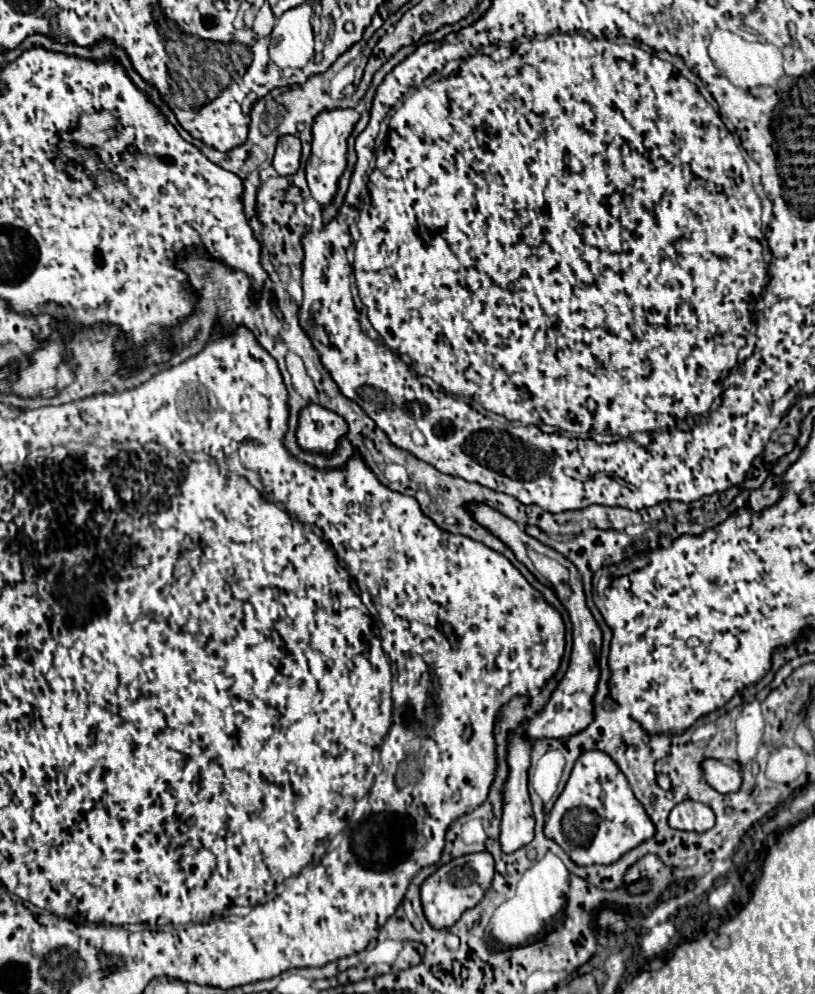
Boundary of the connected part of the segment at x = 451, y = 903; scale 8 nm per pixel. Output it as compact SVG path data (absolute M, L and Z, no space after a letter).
M488 852L464 854L460 858L450 860L448 864L438 866L438 870L420 884L422 910L430 926L440 930L440 928L450 928L452 924L456 924L458 918L468 908L474 908L480 902L480 898L484 896L484 888L488 888L492 882L492 876L494 876L494 860Z

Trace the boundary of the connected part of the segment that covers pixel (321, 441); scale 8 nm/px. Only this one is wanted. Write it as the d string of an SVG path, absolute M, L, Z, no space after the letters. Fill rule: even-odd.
M308 404L300 412L298 444L308 452L334 452L338 438L346 434L346 422L318 404Z

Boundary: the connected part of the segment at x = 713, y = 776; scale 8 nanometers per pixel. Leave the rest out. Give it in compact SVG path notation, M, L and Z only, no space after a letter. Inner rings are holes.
M704 760L702 762L704 768L704 778L706 782L720 794L730 794L730 792L738 792L742 786L742 776L736 768L732 768L730 764L724 764L720 760Z

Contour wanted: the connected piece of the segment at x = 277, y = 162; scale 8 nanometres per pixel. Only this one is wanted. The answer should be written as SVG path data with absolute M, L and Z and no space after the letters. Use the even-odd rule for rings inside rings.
M280 136L272 168L278 176L292 176L300 166L300 140L296 136Z

